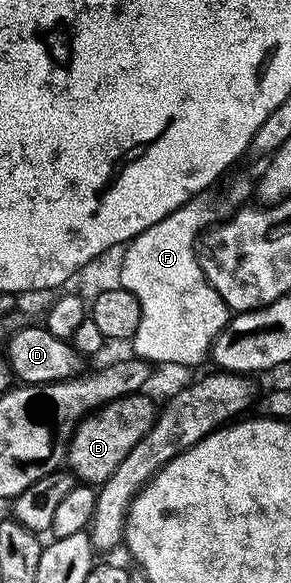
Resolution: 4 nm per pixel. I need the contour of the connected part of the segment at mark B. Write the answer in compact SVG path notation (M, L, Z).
M141 392L119 397L94 410L77 426L69 441L67 465L74 478L99 487L113 474L115 467L131 455L131 447L151 431L158 406Z

